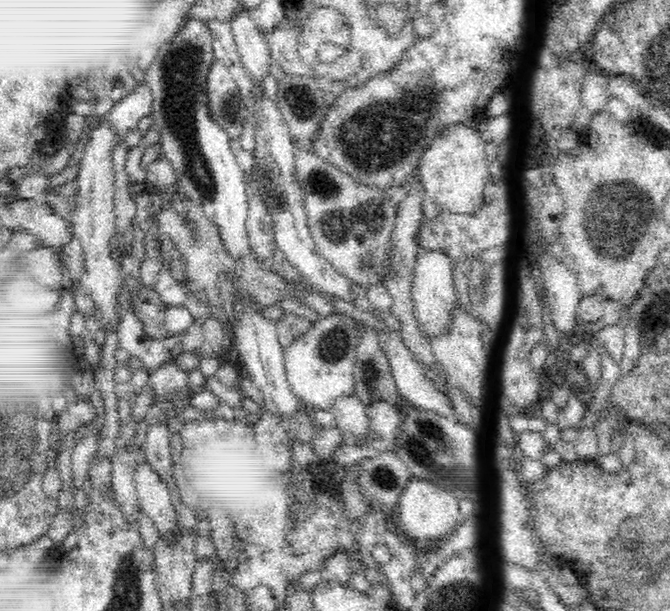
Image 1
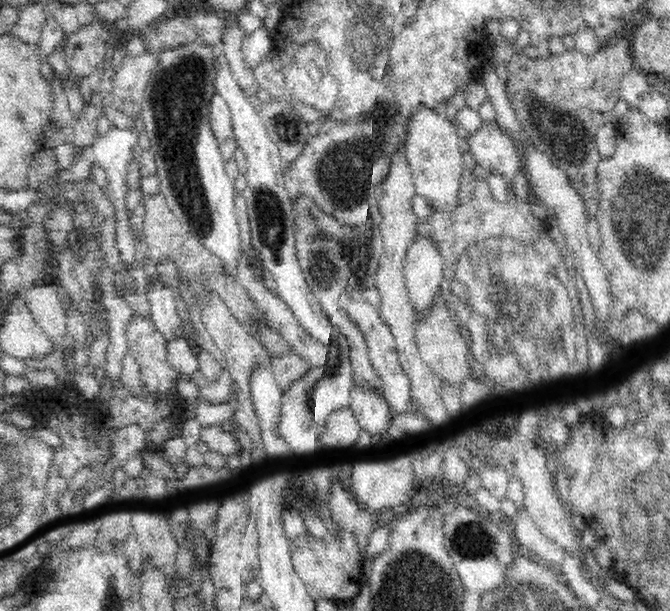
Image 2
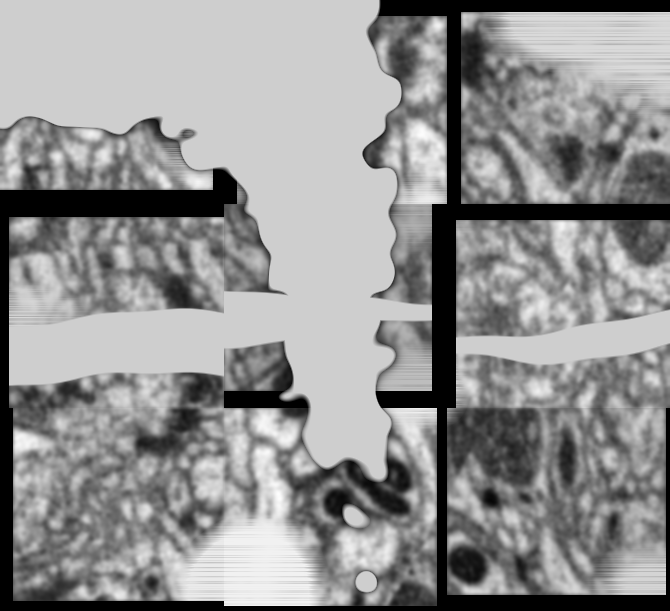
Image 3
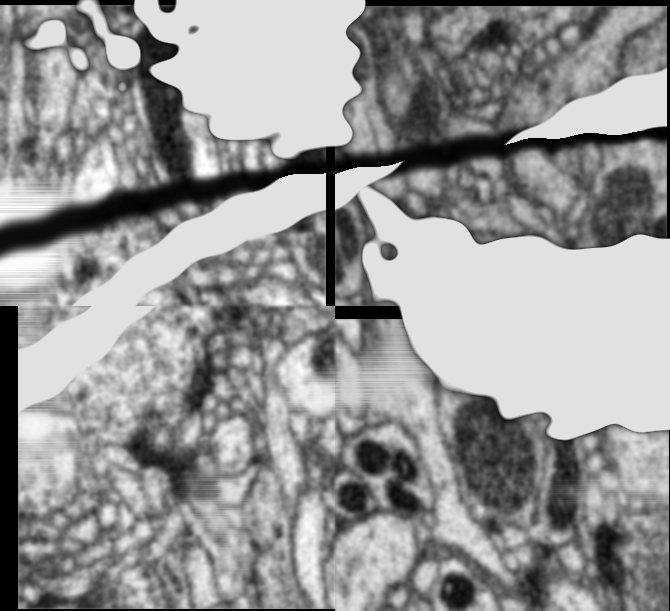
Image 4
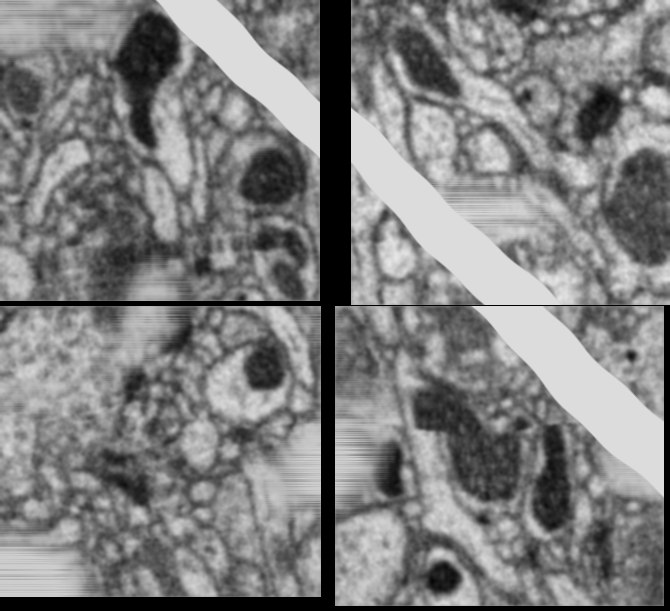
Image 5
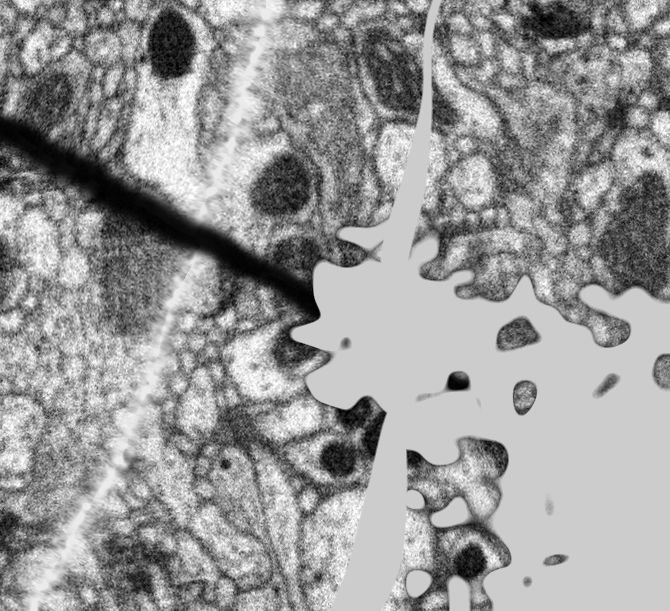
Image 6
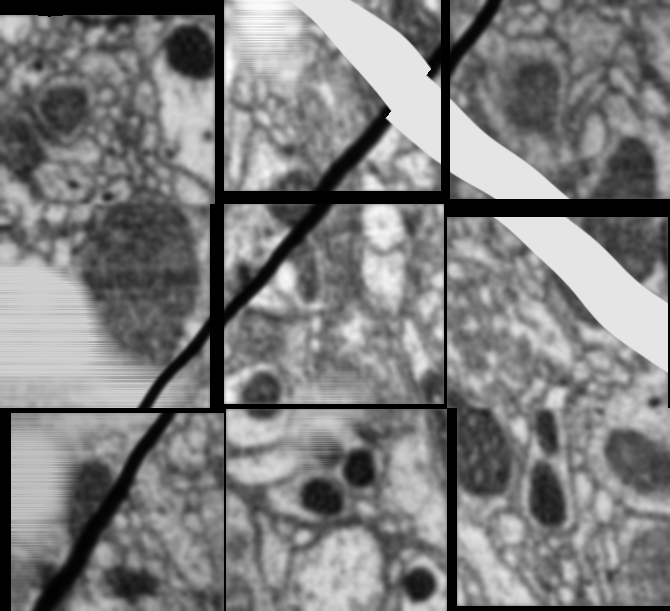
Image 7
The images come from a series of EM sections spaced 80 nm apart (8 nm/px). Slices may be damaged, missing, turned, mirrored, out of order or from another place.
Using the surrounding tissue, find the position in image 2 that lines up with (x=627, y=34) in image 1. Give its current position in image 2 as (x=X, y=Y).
(x=661, y=28)

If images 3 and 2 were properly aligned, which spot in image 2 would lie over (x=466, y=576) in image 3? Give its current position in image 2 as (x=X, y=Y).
(x=460, y=553)

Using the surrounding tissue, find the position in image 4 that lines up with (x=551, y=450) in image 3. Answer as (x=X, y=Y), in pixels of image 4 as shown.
(x=549, y=470)

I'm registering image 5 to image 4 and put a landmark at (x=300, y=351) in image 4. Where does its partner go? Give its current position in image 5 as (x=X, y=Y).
(x=238, y=355)

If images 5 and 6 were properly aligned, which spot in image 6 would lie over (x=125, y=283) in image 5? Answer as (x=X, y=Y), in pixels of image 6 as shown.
(x=160, y=251)

